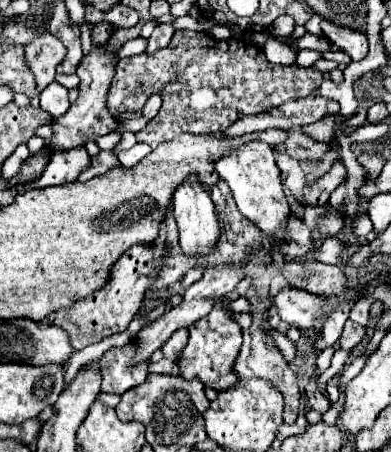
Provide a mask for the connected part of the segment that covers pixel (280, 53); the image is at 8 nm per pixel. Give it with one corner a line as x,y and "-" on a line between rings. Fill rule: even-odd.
270,38
264,46
264,54
270,62
276,62
276,64
294,64
296,62
296,52
292,52
286,44
278,42
276,38

